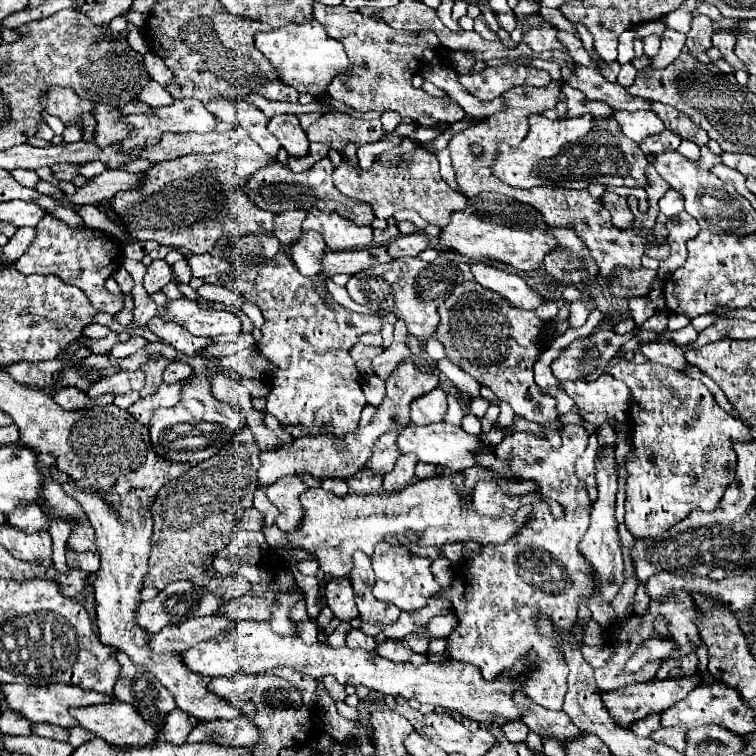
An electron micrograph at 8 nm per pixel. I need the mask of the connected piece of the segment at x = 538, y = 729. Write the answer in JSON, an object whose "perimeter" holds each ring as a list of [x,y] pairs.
{"perimeter":[[[517,695],[515,697],[519,707],[525,709],[523,715],[523,723],[535,731],[541,737],[557,737],[561,743],[569,741],[571,737],[579,737],[583,735],[583,731],[579,731],[567,717],[563,711],[547,711],[543,707],[539,707],[537,703],[533,703],[529,697],[525,695]]]}

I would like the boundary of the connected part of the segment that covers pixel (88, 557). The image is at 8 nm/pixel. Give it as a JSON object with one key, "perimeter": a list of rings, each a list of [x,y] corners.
{"perimeter":[[[69,547],[65,549],[65,555],[67,555],[67,563],[71,567],[81,567],[83,571],[87,573],[93,573],[99,569],[99,557],[97,553],[91,553],[91,551],[85,551],[85,553],[73,553]]]}

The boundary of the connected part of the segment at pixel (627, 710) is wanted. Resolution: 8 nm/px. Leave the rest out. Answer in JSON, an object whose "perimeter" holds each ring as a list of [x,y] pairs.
{"perimeter":[[[695,673],[693,677],[675,677],[675,679],[665,679],[665,681],[649,681],[649,683],[637,683],[637,685],[627,685],[625,689],[613,689],[613,691],[605,691],[601,693],[601,699],[607,707],[607,711],[611,713],[611,717],[627,727],[633,721],[639,721],[647,715],[655,715],[655,713],[663,713],[667,707],[675,705],[677,701],[681,701],[683,697],[687,697],[697,685],[701,685],[701,675]]]}

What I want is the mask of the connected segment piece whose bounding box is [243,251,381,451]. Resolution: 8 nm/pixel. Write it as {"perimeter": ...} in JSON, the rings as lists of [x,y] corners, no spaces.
{"perimeter":[[[279,251],[279,253],[257,273],[257,277],[253,279],[253,291],[251,291],[251,293],[243,293],[243,297],[245,297],[247,301],[251,301],[253,305],[257,305],[257,307],[261,309],[261,313],[263,313],[263,319],[265,319],[265,323],[263,323],[263,327],[261,327],[261,333],[263,333],[263,335],[261,335],[261,339],[257,341],[257,349],[259,349],[259,353],[265,355],[265,359],[273,365],[271,373],[269,373],[267,379],[265,379],[267,385],[269,385],[267,411],[269,411],[273,417],[277,417],[283,425],[295,425],[295,427],[307,429],[309,435],[321,435],[321,433],[333,435],[333,445],[335,445],[335,449],[337,449],[337,451],[345,451],[345,437],[347,437],[347,433],[353,433],[353,431],[359,429],[359,415],[361,415],[363,407],[367,405],[365,395],[363,395],[363,385],[361,385],[363,377],[361,377],[361,373],[357,373],[355,361],[349,359],[349,349],[351,349],[355,343],[359,343],[359,337],[361,337],[363,333],[379,333],[379,331],[381,331],[381,319],[377,319],[377,317],[373,317],[373,315],[355,313],[355,311],[351,311],[351,309],[345,309],[345,307],[341,307],[339,303],[335,303],[327,289],[317,289],[317,281],[313,281],[311,277],[305,277],[305,275],[301,275],[301,273],[297,271],[297,267],[293,265],[291,257],[289,257],[285,251]]]}

